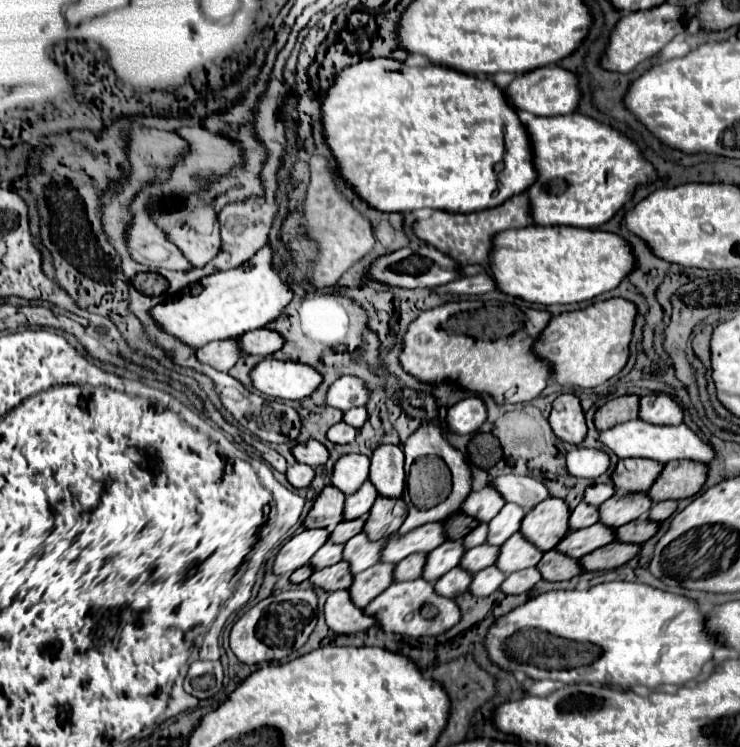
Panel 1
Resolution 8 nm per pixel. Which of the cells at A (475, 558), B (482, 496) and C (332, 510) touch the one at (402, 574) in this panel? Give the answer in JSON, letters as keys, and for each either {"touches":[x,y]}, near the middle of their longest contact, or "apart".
{"A":"apart","B":"apart","C":"apart"}

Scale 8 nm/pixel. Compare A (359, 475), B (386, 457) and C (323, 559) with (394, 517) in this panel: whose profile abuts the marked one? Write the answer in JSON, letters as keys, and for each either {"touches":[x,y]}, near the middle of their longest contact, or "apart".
{"A":"apart","B":{"touches":[390,497]},"C":"apart"}

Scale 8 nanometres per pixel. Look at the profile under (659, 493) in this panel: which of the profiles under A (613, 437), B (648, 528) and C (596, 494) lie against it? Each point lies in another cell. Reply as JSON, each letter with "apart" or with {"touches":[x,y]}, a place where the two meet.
{"A":{"touches":[687,459]},"B":"apart","C":"apart"}

